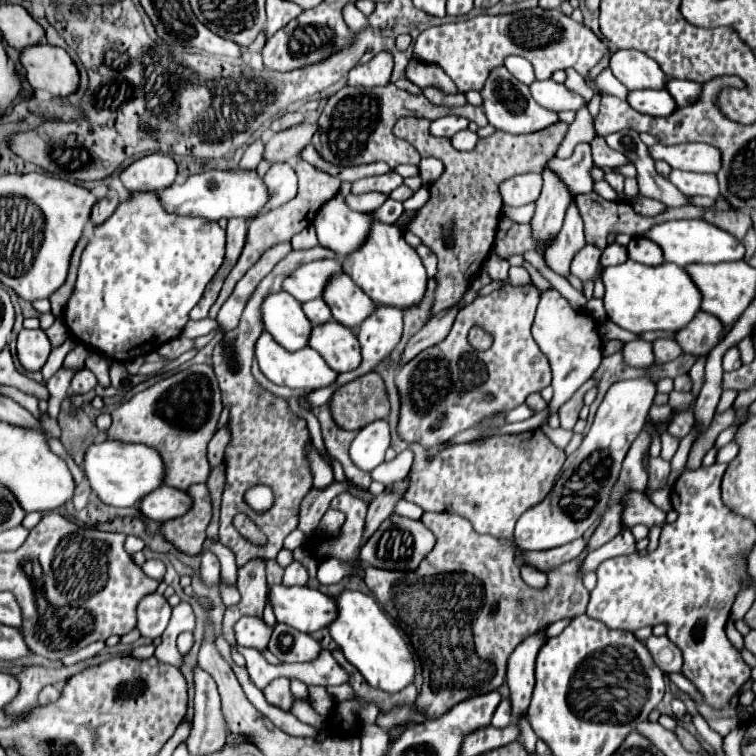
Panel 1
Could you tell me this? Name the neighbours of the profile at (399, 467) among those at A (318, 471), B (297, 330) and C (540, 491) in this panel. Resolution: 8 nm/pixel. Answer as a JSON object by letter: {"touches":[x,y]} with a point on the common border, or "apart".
{"A":"apart","B":"apart","C":{"touches":[412,461]}}

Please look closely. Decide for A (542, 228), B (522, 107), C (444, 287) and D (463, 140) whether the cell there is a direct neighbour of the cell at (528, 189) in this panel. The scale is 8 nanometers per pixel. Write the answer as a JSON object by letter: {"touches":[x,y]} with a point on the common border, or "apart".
{"A":{"touches":[541,187]},"B":"apart","C":{"touches":[510,177]},"D":"apart"}

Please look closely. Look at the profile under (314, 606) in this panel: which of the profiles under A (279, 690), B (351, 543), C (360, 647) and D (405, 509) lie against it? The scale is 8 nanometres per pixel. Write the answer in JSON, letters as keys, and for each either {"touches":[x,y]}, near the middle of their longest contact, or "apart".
{"A":"apart","B":"apart","C":{"touches":[337,613]},"D":"apart"}

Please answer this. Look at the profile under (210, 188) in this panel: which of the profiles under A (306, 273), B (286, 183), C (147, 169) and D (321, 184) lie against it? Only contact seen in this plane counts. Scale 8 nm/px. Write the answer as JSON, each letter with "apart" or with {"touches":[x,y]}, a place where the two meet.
{"A":"apart","B":{"touches":[267,193]},"C":{"touches":[165,188]},"D":{"touches":[255,215]}}

